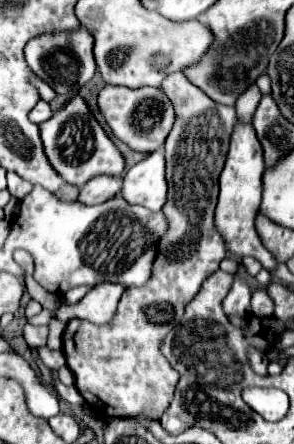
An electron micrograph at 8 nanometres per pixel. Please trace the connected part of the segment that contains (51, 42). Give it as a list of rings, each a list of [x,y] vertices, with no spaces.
[[[79,28],[75,32],[59,32],[59,34],[43,34],[33,38],[25,46],[25,58],[31,70],[47,82],[57,94],[71,94],[77,92],[83,84],[87,84],[95,74],[95,60],[93,60],[93,38],[87,30]]]

